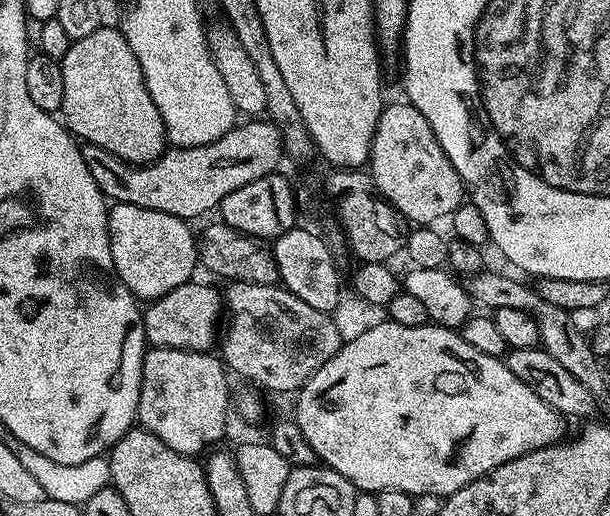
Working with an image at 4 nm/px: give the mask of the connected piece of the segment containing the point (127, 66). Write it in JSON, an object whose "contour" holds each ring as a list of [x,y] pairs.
{"contour":[[[102,25],[87,37],[72,40],[59,62],[63,69],[63,105],[59,115],[78,140],[99,145],[107,149],[107,153],[134,165],[153,163],[165,154],[167,140],[163,117],[159,109],[155,109],[155,101],[151,101],[143,69],[139,69],[139,61],[135,53],[131,53],[131,45],[127,45],[116,26]]]}

